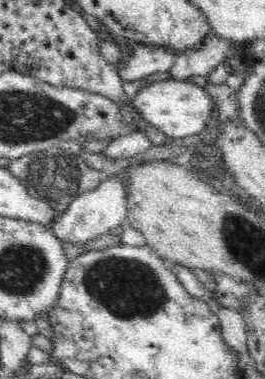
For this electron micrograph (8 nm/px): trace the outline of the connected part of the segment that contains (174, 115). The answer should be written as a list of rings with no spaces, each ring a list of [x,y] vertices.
[[[171,79],[141,88],[132,101],[132,107],[149,125],[170,138],[185,140],[198,138],[211,117],[214,105],[215,100],[203,87]]]

